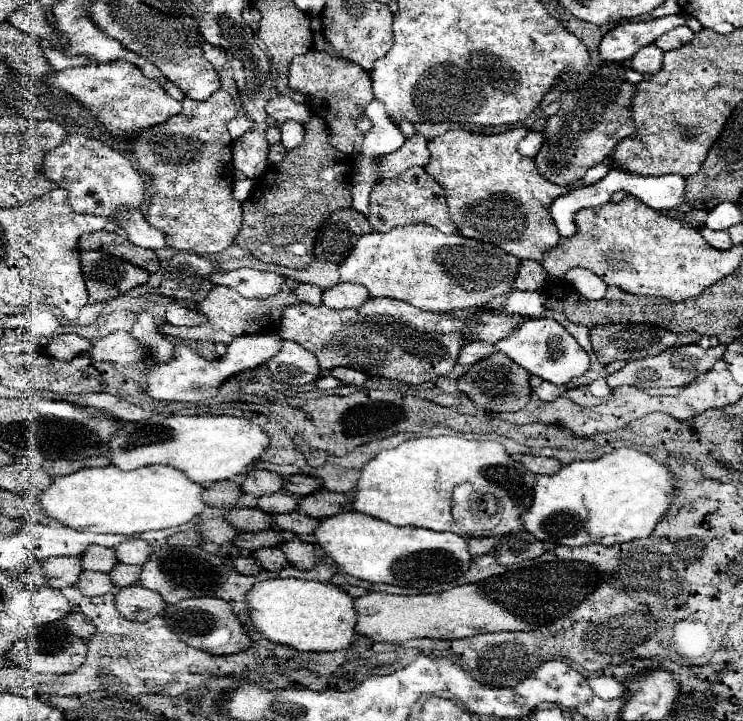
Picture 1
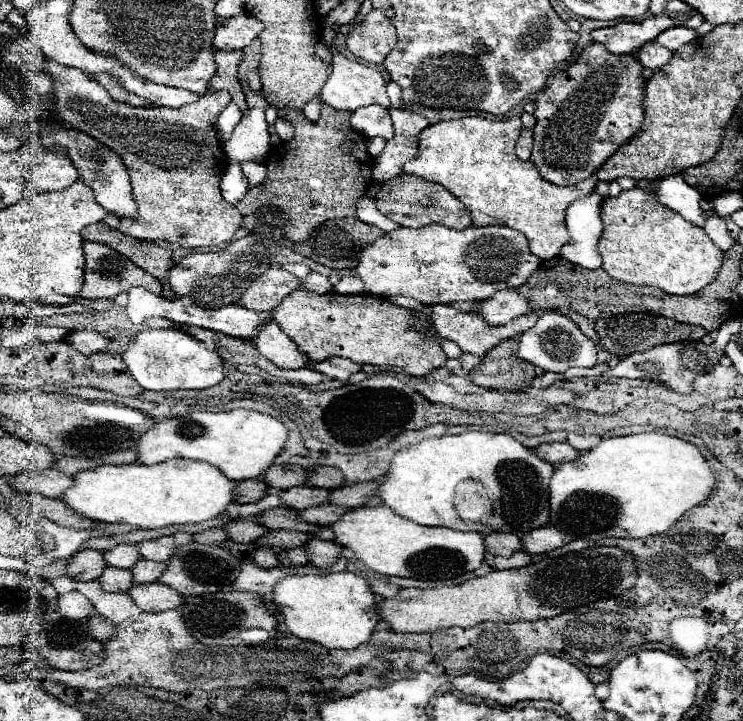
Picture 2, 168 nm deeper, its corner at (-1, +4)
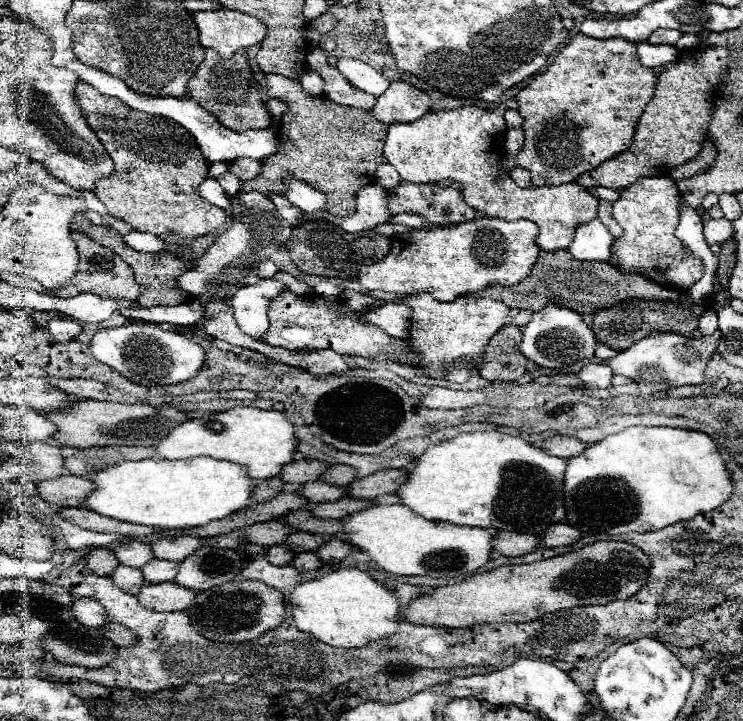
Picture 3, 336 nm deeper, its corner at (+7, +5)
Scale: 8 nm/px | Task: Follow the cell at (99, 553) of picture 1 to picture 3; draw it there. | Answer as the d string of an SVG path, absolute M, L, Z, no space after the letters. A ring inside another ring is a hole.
M134 539L116 545L112 551L116 553L118 563L128 565L128 567L142 567L154 557L146 543L140 543L140 541L134 541Z

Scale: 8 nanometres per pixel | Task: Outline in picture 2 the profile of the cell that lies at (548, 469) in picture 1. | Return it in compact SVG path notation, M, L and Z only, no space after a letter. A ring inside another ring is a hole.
M552 442L552 444L542 444L536 448L536 454L542 460L548 460L552 464L560 464L560 462L574 462L578 458L578 450L572 448L570 444L564 442Z

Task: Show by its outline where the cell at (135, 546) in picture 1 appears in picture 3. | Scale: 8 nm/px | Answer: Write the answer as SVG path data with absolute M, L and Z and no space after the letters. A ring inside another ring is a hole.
M178 535L178 537L162 537L150 543L150 549L156 559L168 559L168 561L182 561L190 553L194 553L198 547L204 545L204 539L196 539L190 535Z

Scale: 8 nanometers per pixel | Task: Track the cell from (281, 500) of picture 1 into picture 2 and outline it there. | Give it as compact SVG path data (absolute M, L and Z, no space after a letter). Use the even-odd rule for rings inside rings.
M298 486L298 488L290 488L280 494L284 504L294 510L306 510L312 506L320 506L328 502L328 496L330 496L330 490L314 488L314 486Z

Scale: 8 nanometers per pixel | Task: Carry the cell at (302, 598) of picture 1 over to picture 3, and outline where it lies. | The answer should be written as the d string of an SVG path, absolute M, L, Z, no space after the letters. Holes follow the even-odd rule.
M336 569L320 579L298 583L288 603L292 605L294 625L300 631L312 633L322 643L342 649L364 647L368 641L396 633L400 619L400 605L394 593L358 569Z

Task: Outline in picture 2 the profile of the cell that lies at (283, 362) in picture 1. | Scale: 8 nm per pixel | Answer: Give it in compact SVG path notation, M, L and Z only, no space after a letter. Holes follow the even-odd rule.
M274 318L260 326L256 336L256 348L264 358L280 368L304 368L306 354L300 354L300 350L296 350L292 338L288 338L280 330Z

